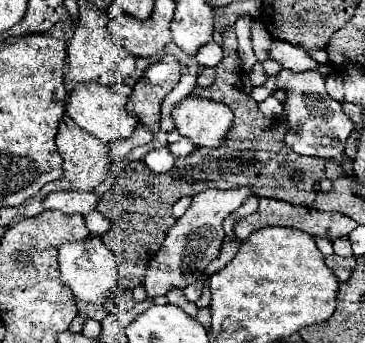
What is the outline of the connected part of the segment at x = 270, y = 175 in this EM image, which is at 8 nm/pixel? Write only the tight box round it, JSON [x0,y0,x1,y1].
[97,27,343,293]

